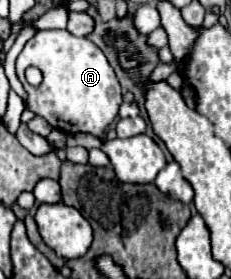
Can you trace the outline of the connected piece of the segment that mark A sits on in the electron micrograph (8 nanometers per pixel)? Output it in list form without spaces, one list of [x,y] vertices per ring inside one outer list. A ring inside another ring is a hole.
[[[39,30],[21,50],[19,58],[17,58],[17,76],[23,84],[23,88],[29,94],[29,108],[45,118],[53,128],[65,132],[65,134],[77,134],[77,132],[85,132],[85,134],[93,134],[93,136],[101,136],[107,126],[115,120],[117,110],[121,106],[121,86],[119,80],[115,76],[115,70],[111,68],[111,64],[107,62],[105,54],[87,38],[77,38],[67,30]],[[29,66],[35,66],[41,70],[43,74],[43,82],[39,86],[31,86],[25,80],[25,70]]]

